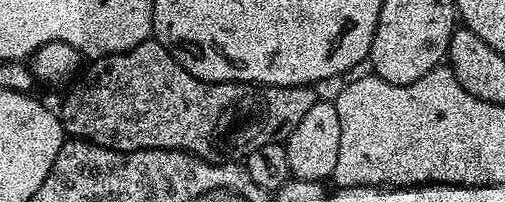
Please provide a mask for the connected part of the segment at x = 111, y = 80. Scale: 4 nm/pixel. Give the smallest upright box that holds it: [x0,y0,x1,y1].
[59,38,319,163]

